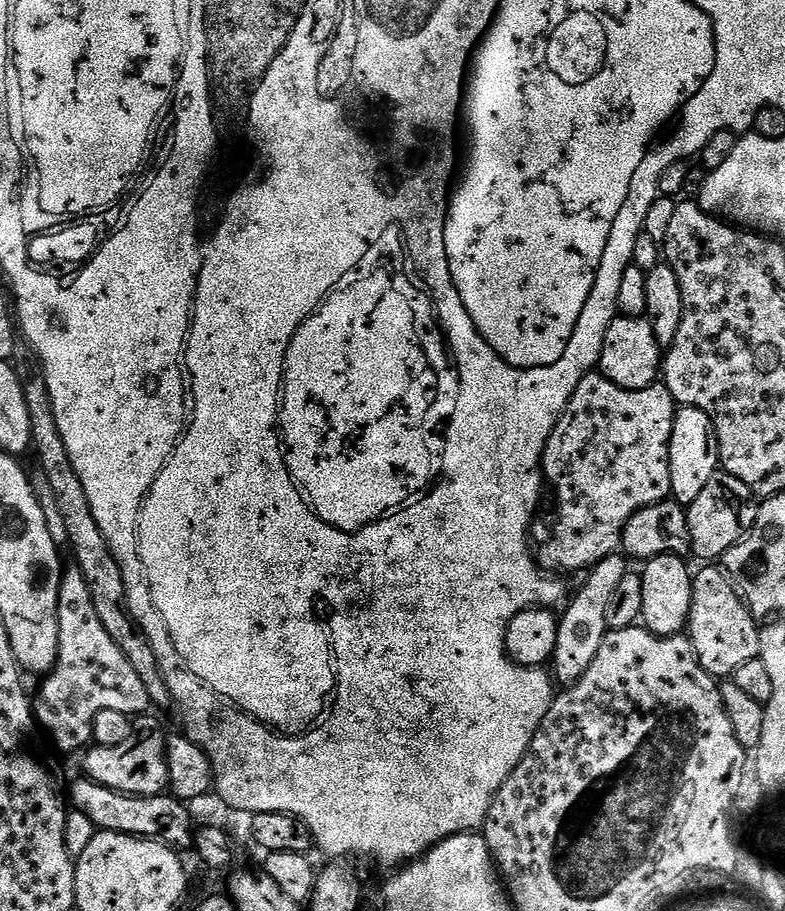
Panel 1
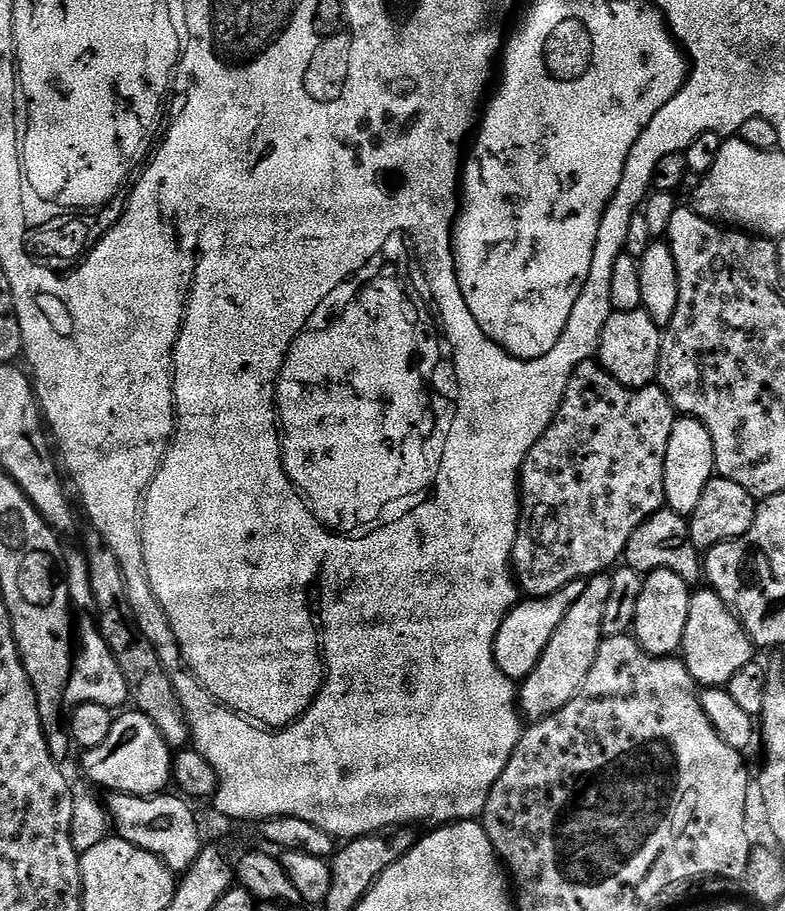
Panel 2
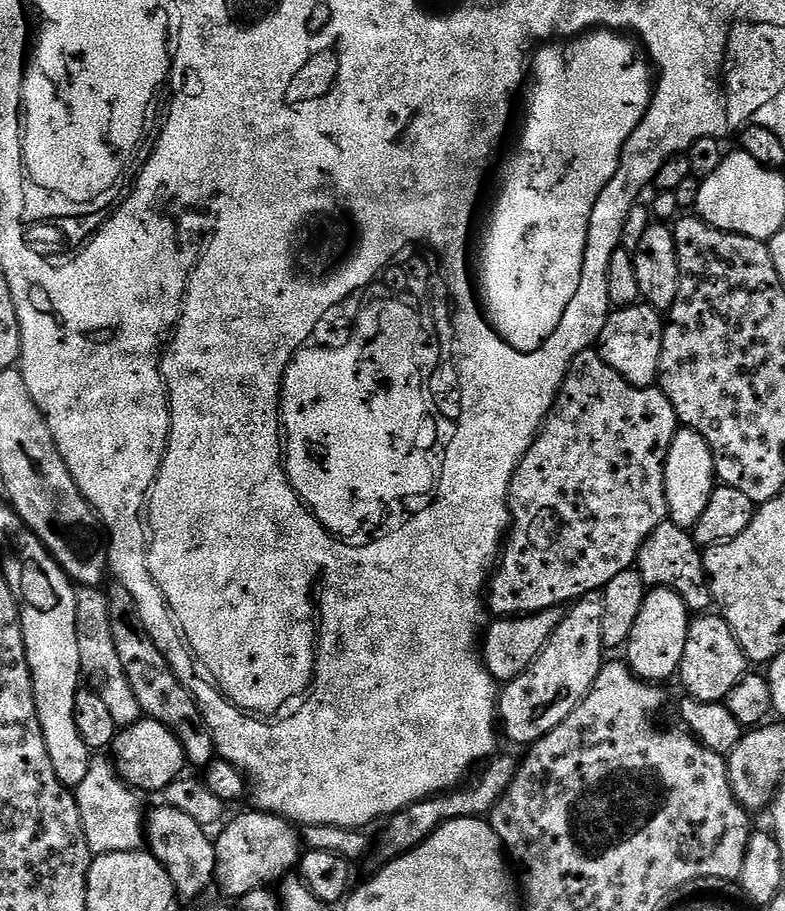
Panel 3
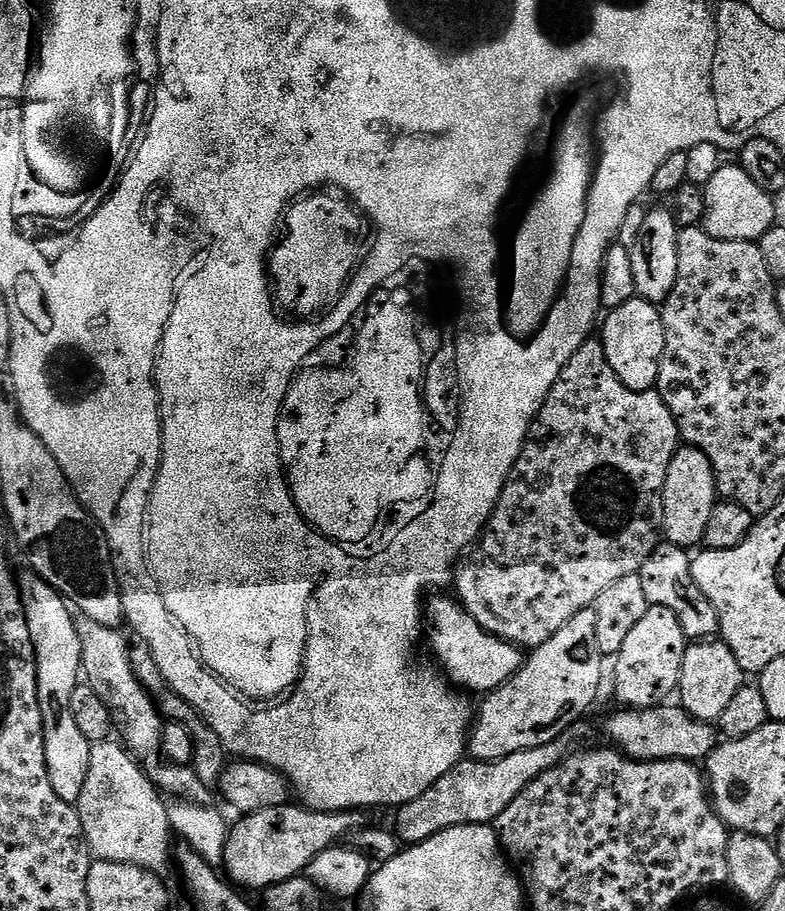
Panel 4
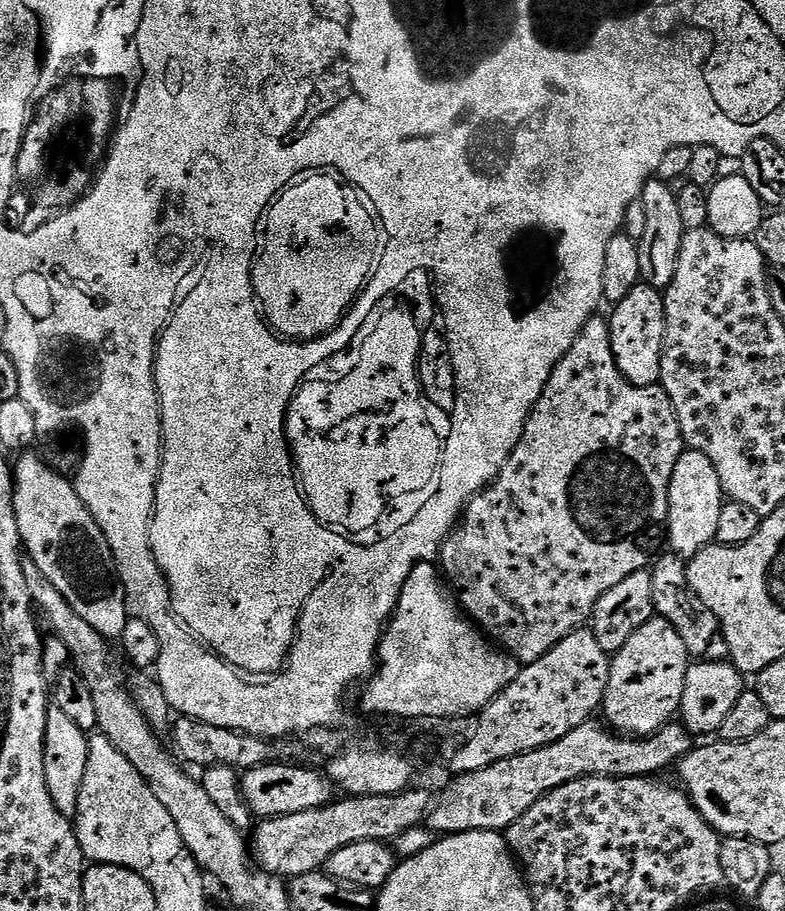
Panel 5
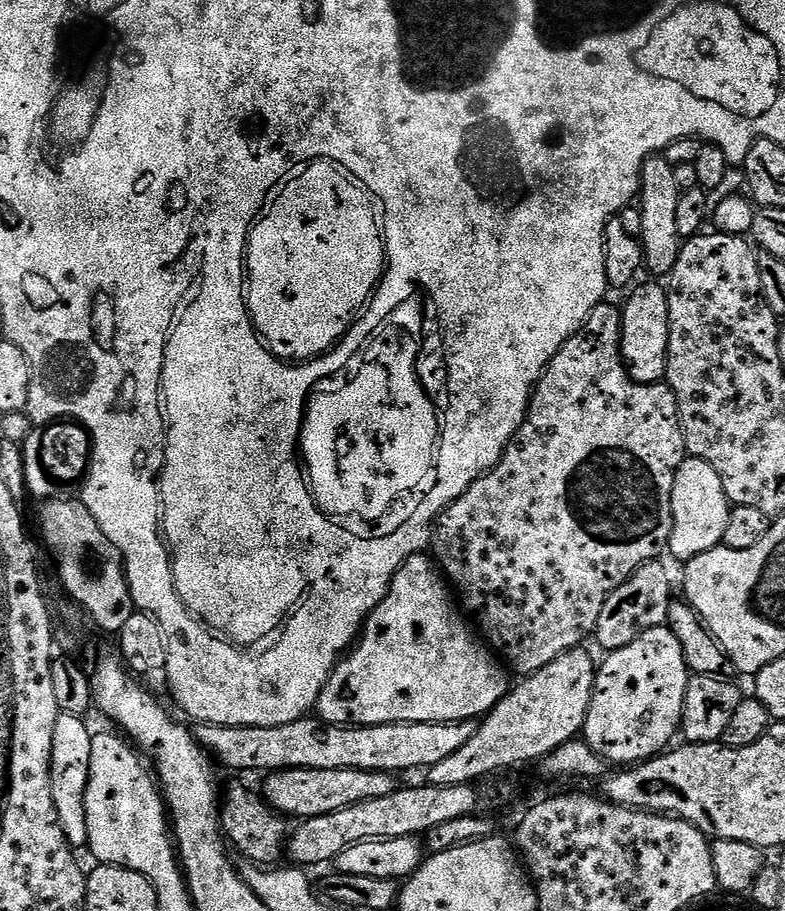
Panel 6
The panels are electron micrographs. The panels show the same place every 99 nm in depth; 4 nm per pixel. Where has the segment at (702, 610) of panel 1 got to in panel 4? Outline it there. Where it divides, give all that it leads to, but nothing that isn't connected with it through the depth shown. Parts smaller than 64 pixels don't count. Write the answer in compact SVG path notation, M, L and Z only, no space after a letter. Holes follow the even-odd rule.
M720 638L697 640L689 643L684 651L678 703L694 718L716 722L719 721L722 710L726 710L734 694L738 694L738 690L745 683L746 673L742 670L742 666L738 666L738 658L734 658L734 650L729 644Z

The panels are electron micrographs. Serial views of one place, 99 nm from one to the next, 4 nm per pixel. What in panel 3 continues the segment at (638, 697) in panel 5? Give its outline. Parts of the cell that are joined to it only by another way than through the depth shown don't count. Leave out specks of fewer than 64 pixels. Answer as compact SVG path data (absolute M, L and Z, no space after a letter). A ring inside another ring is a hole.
M652 588L642 602L642 611L634 622L634 630L630 630L630 638L626 645L626 663L640 679L649 682L664 682L677 675L682 662L682 654L686 654L686 634L690 623L690 613L686 602L674 594L669 588Z

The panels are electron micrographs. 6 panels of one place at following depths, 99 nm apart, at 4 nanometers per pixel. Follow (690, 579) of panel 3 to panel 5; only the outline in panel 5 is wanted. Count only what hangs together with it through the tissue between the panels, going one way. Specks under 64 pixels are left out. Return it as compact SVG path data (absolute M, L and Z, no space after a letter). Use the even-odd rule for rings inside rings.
M675 554L667 555L661 555L650 568L654 582L656 616L670 622L670 626L678 630L689 657L696 660L728 660L728 643L722 634L718 618L710 610L710 606L703 604L688 586L687 563Z

